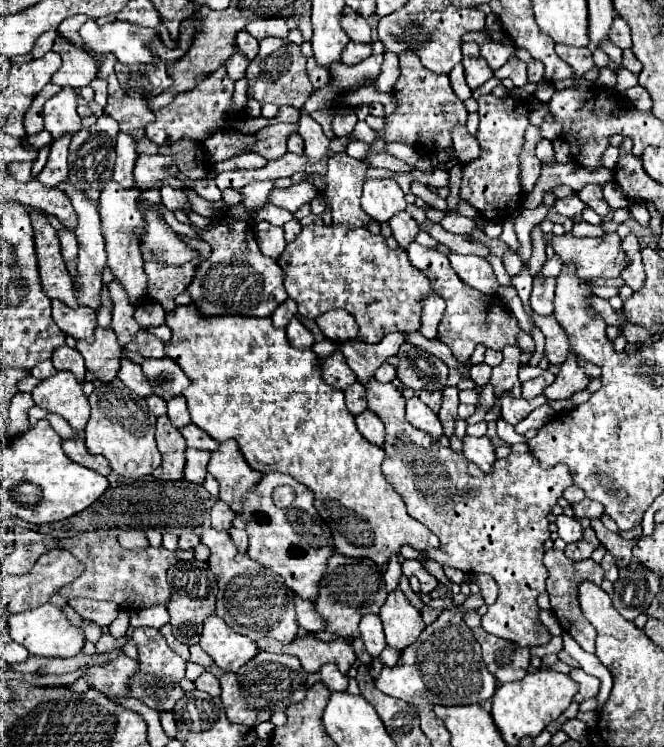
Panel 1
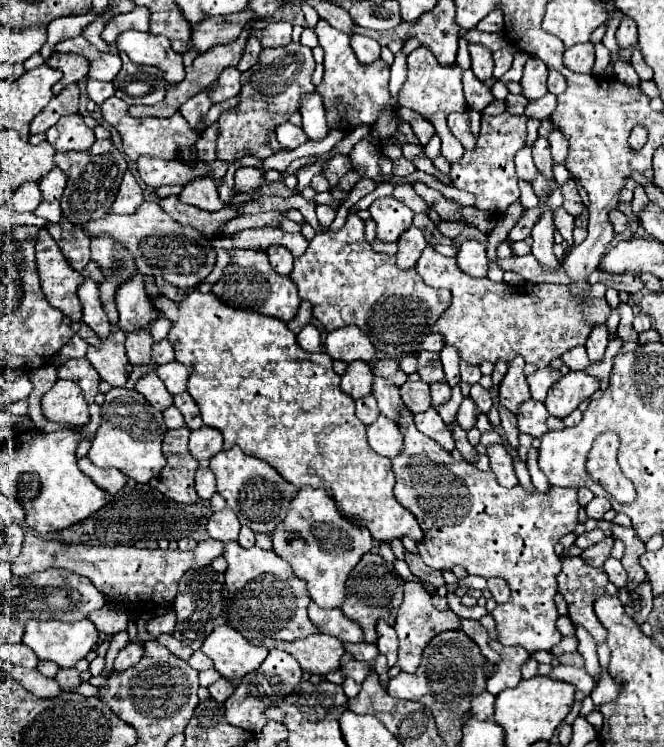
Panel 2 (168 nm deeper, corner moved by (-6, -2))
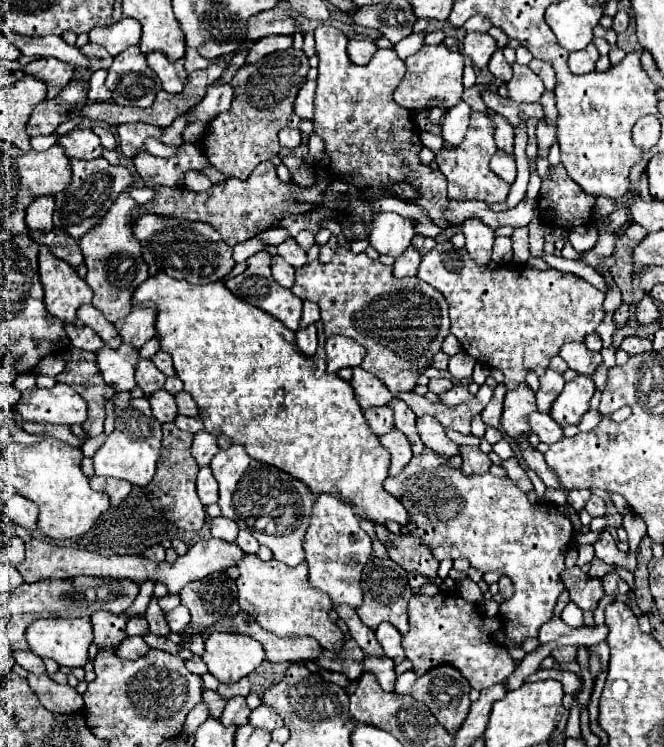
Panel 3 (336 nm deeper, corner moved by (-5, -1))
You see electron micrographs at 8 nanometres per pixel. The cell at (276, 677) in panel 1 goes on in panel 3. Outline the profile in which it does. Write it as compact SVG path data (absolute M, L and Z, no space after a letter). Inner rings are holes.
M235 696L227 700L227 706L221 714L221 724L223 726L243 726L249 722L249 714L251 710L247 708L245 696Z

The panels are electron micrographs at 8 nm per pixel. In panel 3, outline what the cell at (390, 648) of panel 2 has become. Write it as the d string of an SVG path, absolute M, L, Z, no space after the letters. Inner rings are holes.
M387 622L379 624L379 628L375 630L375 636L383 646L385 656L389 656L395 664L401 664L405 660L403 648L401 648L401 634L393 624L387 624Z

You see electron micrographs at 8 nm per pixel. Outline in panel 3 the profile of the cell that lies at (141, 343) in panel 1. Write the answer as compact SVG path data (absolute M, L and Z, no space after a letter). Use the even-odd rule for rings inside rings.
M159 350L151 360L153 360L153 364L155 364L155 366L165 374L165 376L173 376L173 374L175 374L175 368L173 368L173 362L171 362L169 352Z

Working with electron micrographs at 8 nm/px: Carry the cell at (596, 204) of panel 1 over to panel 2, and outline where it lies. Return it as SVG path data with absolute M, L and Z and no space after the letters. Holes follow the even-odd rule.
M614 209L614 211L610 213L610 219L612 219L612 225L614 225L614 231L616 231L616 233L624 233L624 231L628 229L628 219L626 219L626 215L624 215L622 211Z

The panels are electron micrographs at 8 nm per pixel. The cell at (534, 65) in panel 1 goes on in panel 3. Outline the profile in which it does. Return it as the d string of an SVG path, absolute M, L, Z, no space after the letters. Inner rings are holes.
M513 64L513 78L507 82L509 98L515 102L539 102L545 92L541 78L529 68L521 64Z

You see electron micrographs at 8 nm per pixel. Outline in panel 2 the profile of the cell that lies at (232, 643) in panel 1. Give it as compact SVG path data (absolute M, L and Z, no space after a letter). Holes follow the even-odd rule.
M218 625L202 643L202 651L214 661L214 669L230 681L238 681L244 675L256 671L266 655L266 647L248 643L238 631L228 625Z

